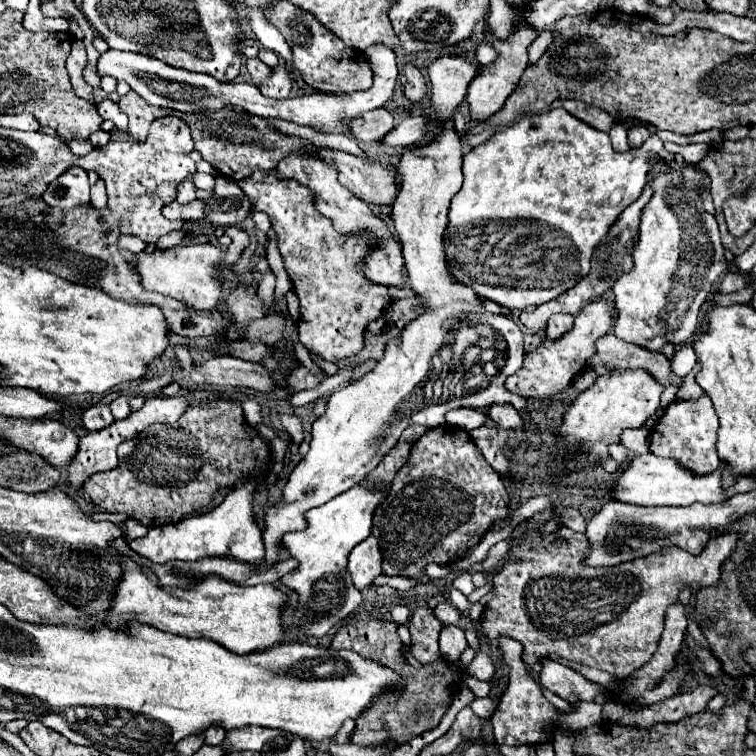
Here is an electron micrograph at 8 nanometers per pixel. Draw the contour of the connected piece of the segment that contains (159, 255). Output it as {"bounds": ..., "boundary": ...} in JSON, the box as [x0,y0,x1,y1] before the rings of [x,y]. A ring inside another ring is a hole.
{"bounds":[137,245,221,311],"boundary":[[[183,245],[159,251],[151,255],[141,253],[137,261],[137,273],[147,291],[157,291],[161,295],[173,297],[197,311],[213,311],[221,299],[221,281],[217,279],[217,261],[221,259],[219,245]]]}

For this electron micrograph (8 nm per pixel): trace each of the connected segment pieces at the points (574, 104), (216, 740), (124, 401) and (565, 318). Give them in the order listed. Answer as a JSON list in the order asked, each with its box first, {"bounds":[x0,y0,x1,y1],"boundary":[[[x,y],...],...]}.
[{"bounds":[549,99,613,131],"boundary":[[[563,99],[563,101],[555,101],[549,109],[555,109],[555,107],[563,107],[567,109],[571,115],[575,115],[577,119],[585,121],[587,125],[599,129],[599,131],[609,131],[613,127],[613,117],[607,115],[605,111],[599,111],[597,107],[591,107],[587,103],[581,103],[581,101],[571,101],[571,99]]]},{"bounds":[201,727,225,745],"boundary":[[[209,727],[207,731],[201,731],[205,745],[219,745],[225,739],[225,731],[221,727]]]},{"bounds":[109,397,131,420],"boundary":[[[119,397],[109,407],[115,420],[124,419],[131,413],[127,397]]]},{"bounds":[545,314,574,341],"boundary":[[[555,314],[551,319],[549,319],[549,323],[547,323],[547,327],[545,330],[545,334],[549,341],[557,341],[557,339],[561,339],[561,337],[571,330],[574,324],[574,317],[570,314]]]}]

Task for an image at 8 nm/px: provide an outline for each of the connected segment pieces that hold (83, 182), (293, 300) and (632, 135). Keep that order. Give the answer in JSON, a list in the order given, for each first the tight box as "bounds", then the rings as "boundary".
[{"bounds":[43,167,89,209],"boundary":[[[71,167],[55,179],[47,191],[43,193],[43,201],[49,207],[59,207],[59,209],[73,209],[89,203],[89,181],[87,181],[87,171],[81,167]]]},{"bounds":[286,288,300,321],"boundary":[[[293,288],[288,291],[286,294],[286,301],[287,301],[287,308],[288,311],[294,321],[298,321],[300,318],[300,312],[299,312],[299,299],[293,291]]]},{"bounds":[628,128,649,148],"boundary":[[[633,128],[628,130],[628,141],[632,148],[638,148],[649,137],[647,129]]]}]

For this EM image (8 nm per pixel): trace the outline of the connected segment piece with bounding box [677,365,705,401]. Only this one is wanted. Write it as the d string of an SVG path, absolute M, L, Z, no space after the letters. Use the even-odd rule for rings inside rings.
M699 365L693 367L693 371L685 377L683 387L677 391L677 399L679 399L679 401L693 401L693 399L699 399L699 397L705 395L705 393L701 391L701 387L695 383L695 371L699 371Z

